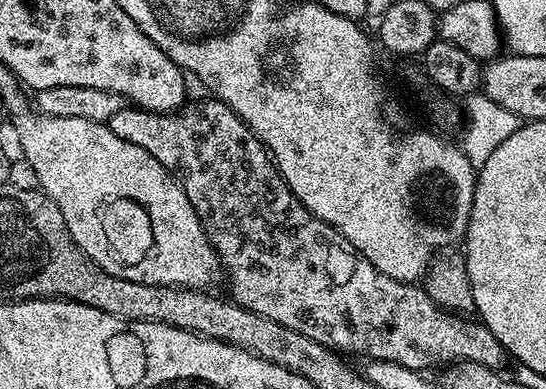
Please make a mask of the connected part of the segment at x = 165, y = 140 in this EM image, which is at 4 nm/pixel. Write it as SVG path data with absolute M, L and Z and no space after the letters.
M216 98L208 99L209 100L201 100L198 104L192 104L192 102L186 103L184 107L174 113L148 112L146 108L126 106L119 110L119 114L111 114L111 118L107 123L112 132L119 134L119 138L123 138L127 142L131 142L135 146L147 150L147 154L151 154L167 171L177 177L182 190L187 194L187 198L195 210L195 214L201 220L203 230L207 234L209 244L217 254L224 275L225 272L229 275L229 288L233 291L233 293L231 293L233 303L242 304L244 308L252 312L261 312L267 318L271 318L275 322L279 322L288 328L299 330L299 334L307 334L307 338L324 344L325 347L336 350L341 354L354 352L355 355L365 356L364 358L368 358L369 360L386 360L387 362L395 362L399 366L407 366L408 368L418 370L429 370L432 364L437 364L436 366L444 365L450 358L473 360L477 364L482 364L494 370L502 367L500 364L503 363L504 360L507 360L505 347L497 341L495 334L491 334L491 330L487 330L485 324L473 318L466 318L461 314L446 312L445 309L437 307L435 301L426 294L424 287L418 286L413 282L396 280L380 272L370 260L366 260L365 257L354 248L353 243L349 241L348 238L341 235L337 229L333 228L327 222L318 220L316 216L313 216L302 206L301 200L295 198L295 194L290 190L287 186L287 182L279 174L279 170L276 164L273 163L273 158L270 156L268 148L261 143L261 139L235 115L222 100Z

